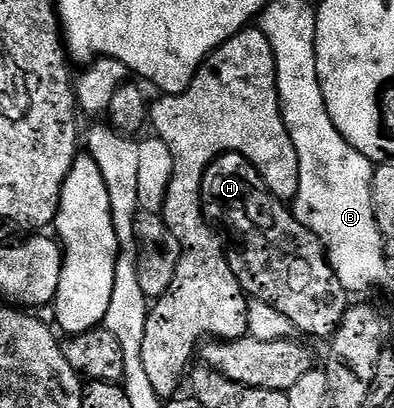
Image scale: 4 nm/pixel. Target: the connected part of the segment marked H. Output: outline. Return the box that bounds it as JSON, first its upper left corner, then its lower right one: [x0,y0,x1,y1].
[201,152,349,338]

